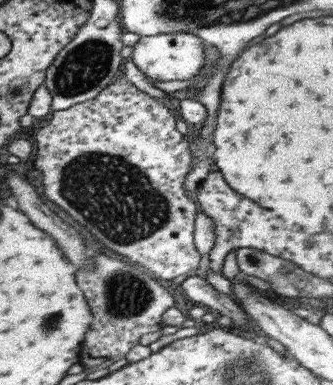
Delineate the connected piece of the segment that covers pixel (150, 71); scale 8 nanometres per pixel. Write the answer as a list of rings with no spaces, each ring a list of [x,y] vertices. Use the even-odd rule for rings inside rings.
[[[165,33],[139,36],[132,45],[130,61],[150,81],[177,81],[191,79],[203,65],[203,43],[197,35],[190,33]]]

